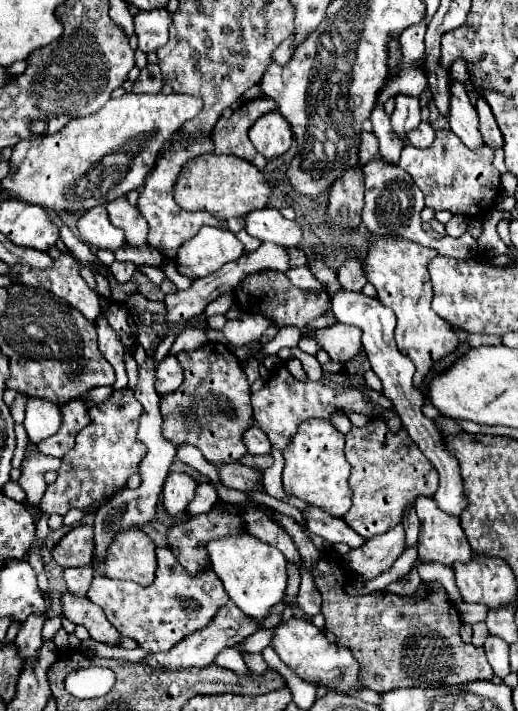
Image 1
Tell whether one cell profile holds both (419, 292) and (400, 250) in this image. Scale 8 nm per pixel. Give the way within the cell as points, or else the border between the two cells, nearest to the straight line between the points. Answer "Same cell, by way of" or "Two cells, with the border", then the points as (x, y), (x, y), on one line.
Same cell, by way of (407, 271)

